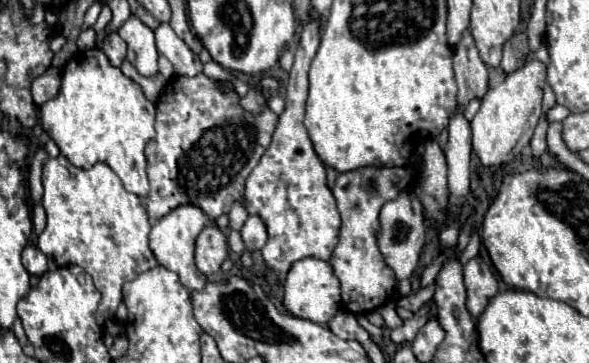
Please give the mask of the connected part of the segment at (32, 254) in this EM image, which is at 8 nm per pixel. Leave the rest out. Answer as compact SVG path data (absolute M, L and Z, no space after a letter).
M28 245L22 251L22 265L28 269L30 275L42 275L46 273L46 255L40 249Z

